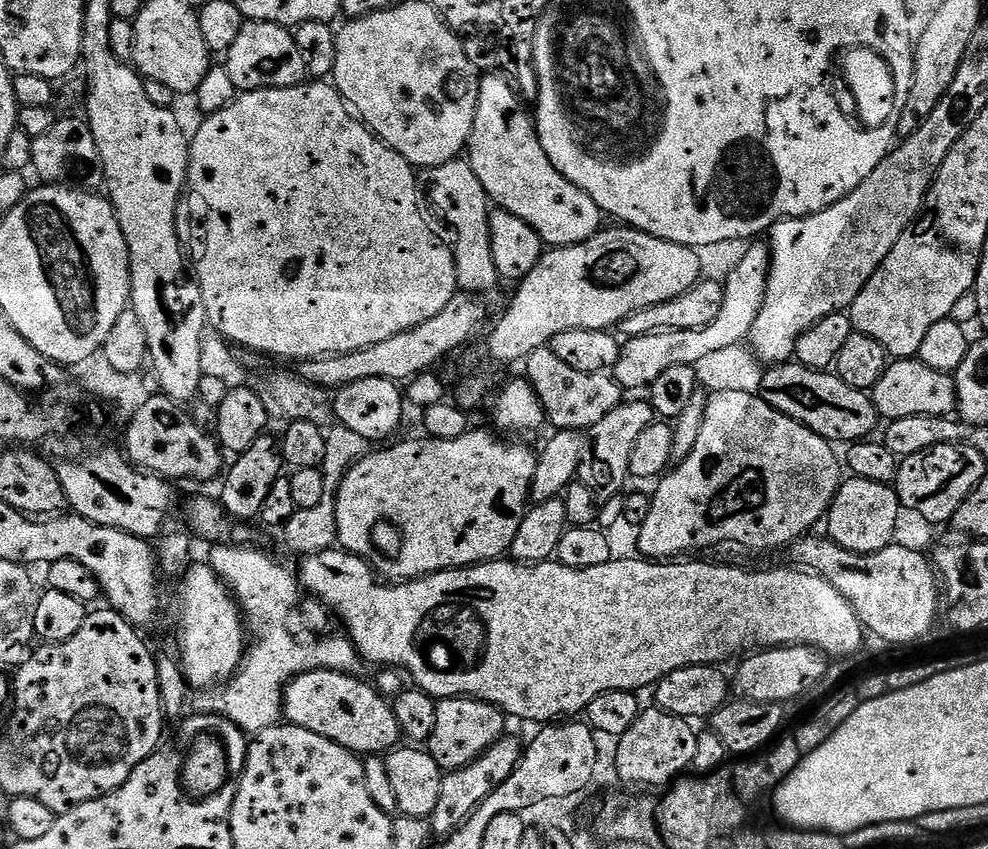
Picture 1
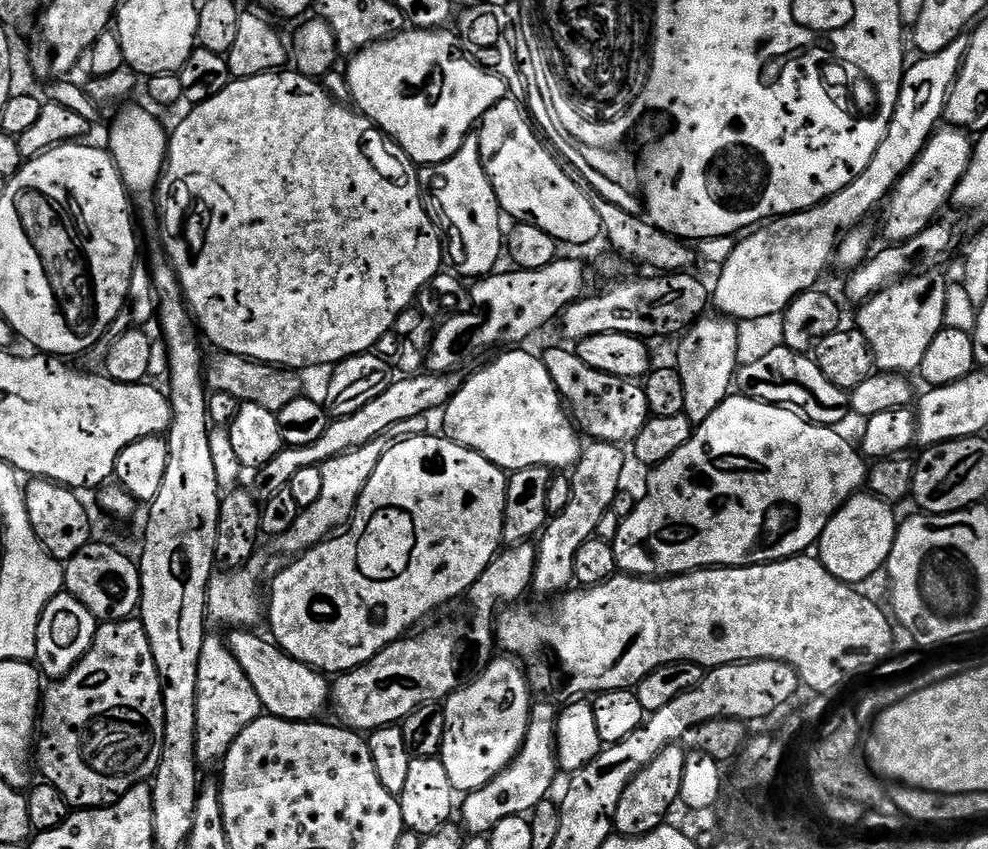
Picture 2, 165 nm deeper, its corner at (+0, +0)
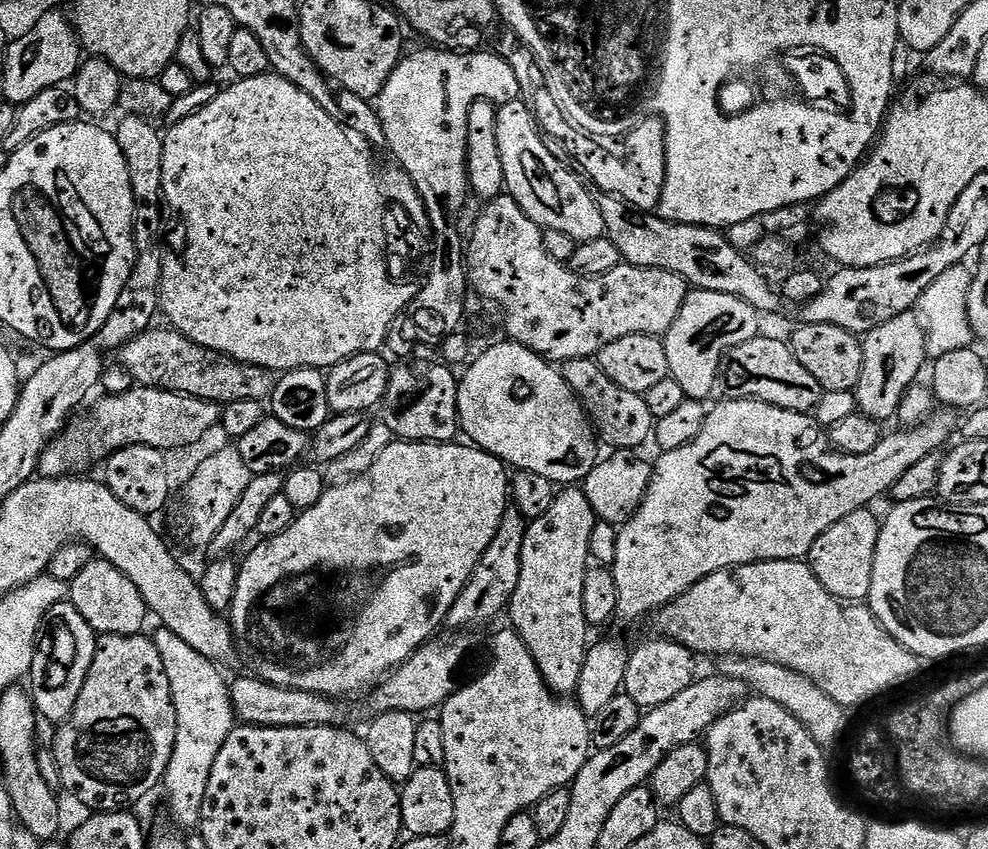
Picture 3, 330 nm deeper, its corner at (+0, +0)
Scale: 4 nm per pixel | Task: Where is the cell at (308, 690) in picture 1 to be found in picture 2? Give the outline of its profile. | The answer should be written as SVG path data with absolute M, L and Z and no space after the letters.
M232 630L227 633L226 643L246 678L250 678L250 686L254 686L254 694L258 694L261 709L267 715L283 720L312 722L323 717L320 715L324 707L327 709L330 704L329 677L323 671L287 656L279 644L268 638L263 640L258 633L256 630Z

